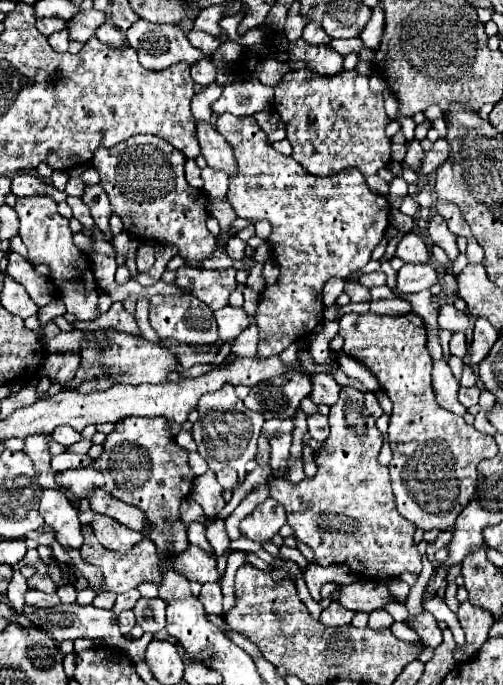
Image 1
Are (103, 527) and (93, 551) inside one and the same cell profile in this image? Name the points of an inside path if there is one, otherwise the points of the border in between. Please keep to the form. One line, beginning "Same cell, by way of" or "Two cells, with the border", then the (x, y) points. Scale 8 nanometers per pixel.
Two cells, with the border (90, 525), (101, 546), (120, 553), (127, 553), (129, 550), (132, 550), (133, 546), (141, 542), (146, 535)

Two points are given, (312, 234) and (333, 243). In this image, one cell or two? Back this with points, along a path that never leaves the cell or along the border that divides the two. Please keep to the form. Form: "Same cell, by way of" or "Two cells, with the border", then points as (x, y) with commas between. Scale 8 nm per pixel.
Same cell, by way of (326, 232)

